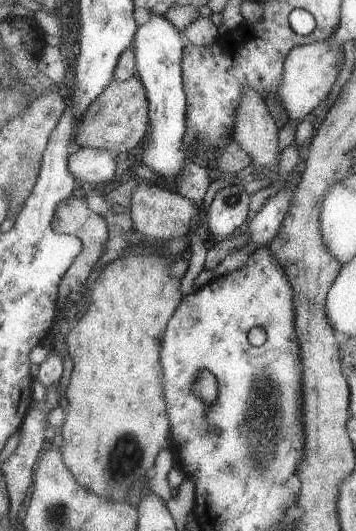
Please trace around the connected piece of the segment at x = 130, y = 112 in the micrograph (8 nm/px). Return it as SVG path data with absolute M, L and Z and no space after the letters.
M138 74L125 82L112 80L103 95L96 98L96 102L90 106L87 116L84 116L84 122L77 128L78 142L84 147L110 150L117 156L136 148L151 130L149 104L148 92Z

